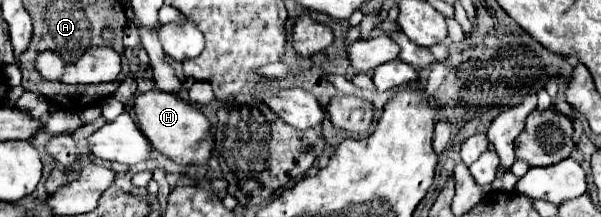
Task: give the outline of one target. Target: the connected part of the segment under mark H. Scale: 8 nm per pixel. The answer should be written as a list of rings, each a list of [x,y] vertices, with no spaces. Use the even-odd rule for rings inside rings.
[[[149,90],[135,98],[135,112],[143,134],[155,150],[159,150],[161,154],[165,154],[181,166],[203,166],[209,162],[213,150],[211,122],[197,106],[175,94]]]

